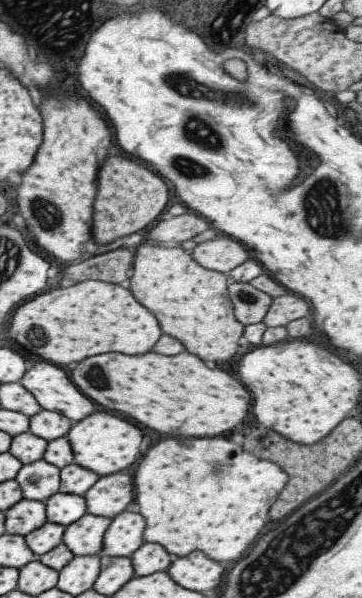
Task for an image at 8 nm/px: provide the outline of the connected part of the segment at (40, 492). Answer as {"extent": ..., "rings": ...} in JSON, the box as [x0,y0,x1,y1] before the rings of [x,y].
{"extent":[16,458,60,502],"rings":[[[43,458],[23,464],[17,472],[16,480],[25,499],[44,502],[60,492],[60,468]]]}

